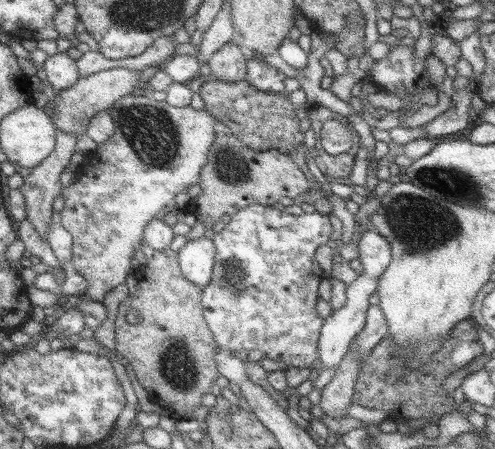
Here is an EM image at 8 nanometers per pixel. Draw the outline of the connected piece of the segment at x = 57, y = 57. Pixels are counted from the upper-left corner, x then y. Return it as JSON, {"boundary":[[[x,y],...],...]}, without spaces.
{"boundary":[[[60,52],[48,57],[43,67],[54,90],[67,90],[79,80],[76,61],[67,53]]]}

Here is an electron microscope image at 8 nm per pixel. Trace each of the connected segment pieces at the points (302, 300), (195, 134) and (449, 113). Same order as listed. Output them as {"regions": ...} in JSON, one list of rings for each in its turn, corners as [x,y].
{"regions":[[[[254,204],[241,209],[238,213],[234,213],[230,222],[225,224],[221,232],[215,233],[212,239],[216,247],[213,271],[208,284],[203,286],[202,298],[200,299],[203,308],[203,317],[210,329],[214,343],[232,354],[243,356],[251,350],[260,350],[260,352],[264,352],[266,360],[282,362],[286,369],[313,368],[315,362],[319,360],[316,349],[318,349],[318,338],[320,337],[322,325],[324,324],[324,318],[318,315],[318,311],[316,311],[316,302],[318,302],[319,297],[318,286],[320,286],[320,281],[325,277],[314,254],[316,254],[316,248],[322,246],[322,244],[326,244],[331,237],[333,237],[333,230],[328,215],[319,214],[317,211],[312,212],[312,214],[292,216],[292,214],[287,214],[285,211],[282,212],[282,210],[276,210],[273,207]]],[[[144,95],[124,96],[107,111],[114,122],[114,135],[92,152],[98,156],[94,168],[86,168],[82,176],[67,187],[62,187],[61,195],[65,204],[60,212],[61,225],[73,236],[72,264],[88,282],[84,294],[89,301],[99,303],[110,290],[133,274],[130,262],[137,246],[143,242],[146,225],[155,218],[163,219],[168,213],[180,213],[175,198],[199,182],[199,174],[208,160],[209,148],[217,136],[214,126],[218,123],[205,109],[199,111],[191,107],[169,106]]],[[[455,88],[454,95],[452,96],[452,108],[448,109],[445,113],[441,114],[437,118],[435,118],[432,122],[428,122],[427,125],[424,125],[424,134],[423,138],[426,139],[442,139],[442,136],[447,138],[450,134],[460,132],[464,130],[470,121],[469,118],[469,110],[470,110],[470,100],[473,98],[473,91],[467,88]]]]}

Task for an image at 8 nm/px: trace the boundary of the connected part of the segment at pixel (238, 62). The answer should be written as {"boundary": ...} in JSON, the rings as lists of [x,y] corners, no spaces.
{"boundary":[[[231,41],[214,52],[207,64],[216,81],[224,83],[245,81],[247,74],[246,51]]]}

